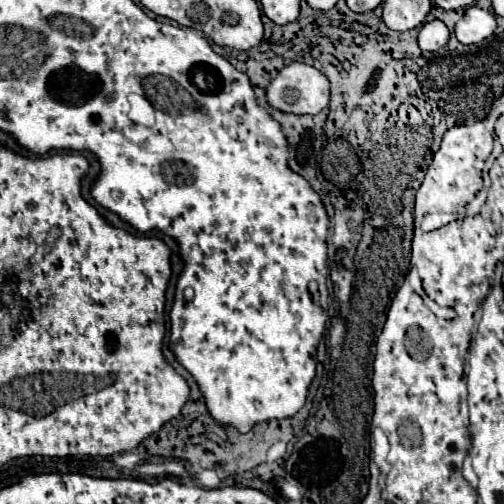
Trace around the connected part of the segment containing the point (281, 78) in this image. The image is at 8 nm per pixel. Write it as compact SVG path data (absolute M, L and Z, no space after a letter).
M291 62L267 86L267 98L283 112L319 114L329 102L329 80L309 64Z

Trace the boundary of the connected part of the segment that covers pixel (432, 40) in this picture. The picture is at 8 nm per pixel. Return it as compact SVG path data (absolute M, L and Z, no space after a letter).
M431 20L419 30L419 48L421 50L439 50L449 42L449 28L441 20Z

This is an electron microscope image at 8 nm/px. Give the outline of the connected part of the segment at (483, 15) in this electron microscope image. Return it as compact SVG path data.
M471 6L455 24L455 36L461 44L477 44L495 32L495 16L487 10Z

